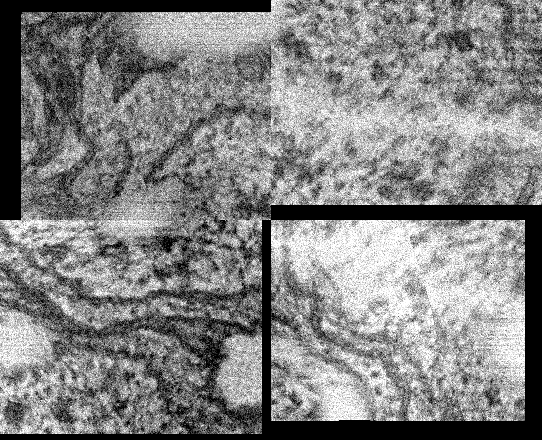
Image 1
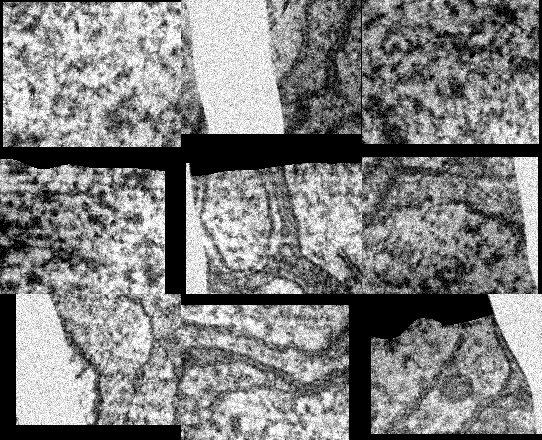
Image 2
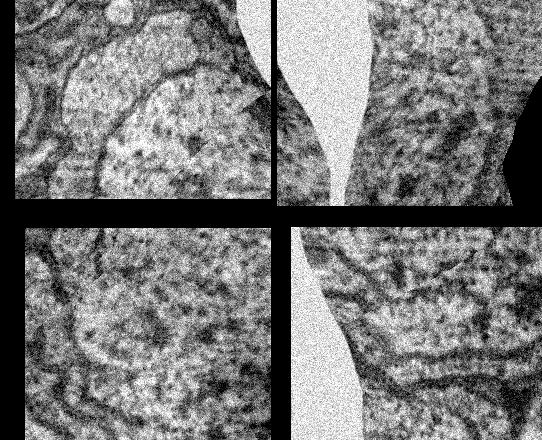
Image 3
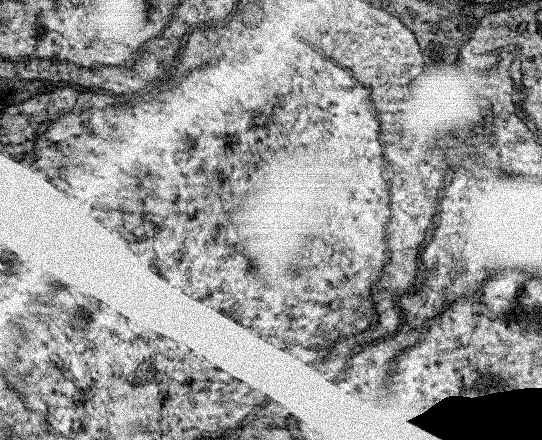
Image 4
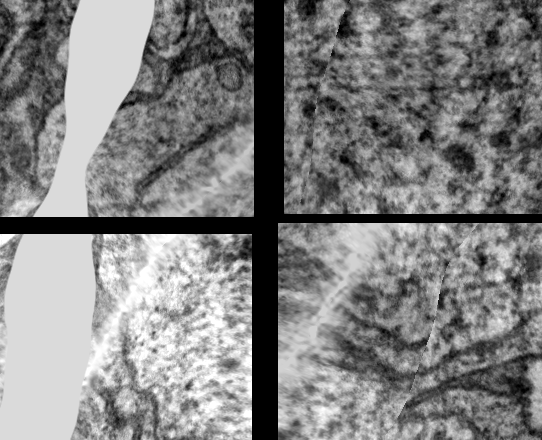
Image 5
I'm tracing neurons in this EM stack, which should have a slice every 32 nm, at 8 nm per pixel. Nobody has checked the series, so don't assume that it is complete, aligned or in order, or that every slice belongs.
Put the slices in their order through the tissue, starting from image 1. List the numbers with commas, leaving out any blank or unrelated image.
1, 5, 4, 3, 2

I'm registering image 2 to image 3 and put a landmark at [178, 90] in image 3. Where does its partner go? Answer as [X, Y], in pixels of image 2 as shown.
[480, 228]

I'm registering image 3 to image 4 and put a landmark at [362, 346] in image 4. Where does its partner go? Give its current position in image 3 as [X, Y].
[99, 420]

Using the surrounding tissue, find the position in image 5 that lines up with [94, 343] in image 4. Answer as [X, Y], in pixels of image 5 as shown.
[450, 182]

